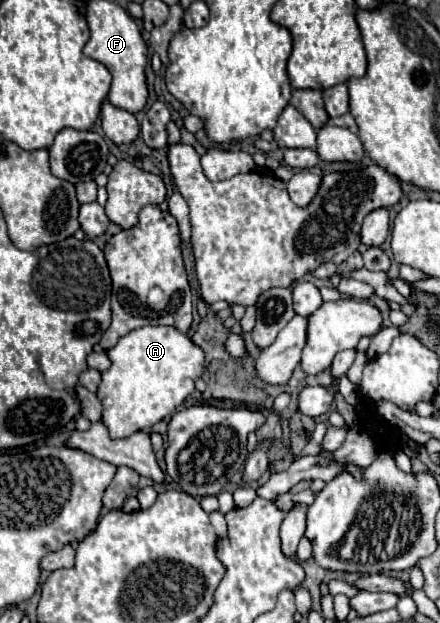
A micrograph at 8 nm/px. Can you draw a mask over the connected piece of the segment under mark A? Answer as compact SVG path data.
M143 326L137 328L117 342L115 348L107 352L111 360L111 368L103 372L103 380L99 384L99 400L103 402L103 424L109 428L113 438L127 438L137 430L151 428L161 422L165 416L173 414L173 410L185 402L189 394L195 390L195 380L203 376L205 370L205 352L197 346L185 332L173 326Z

